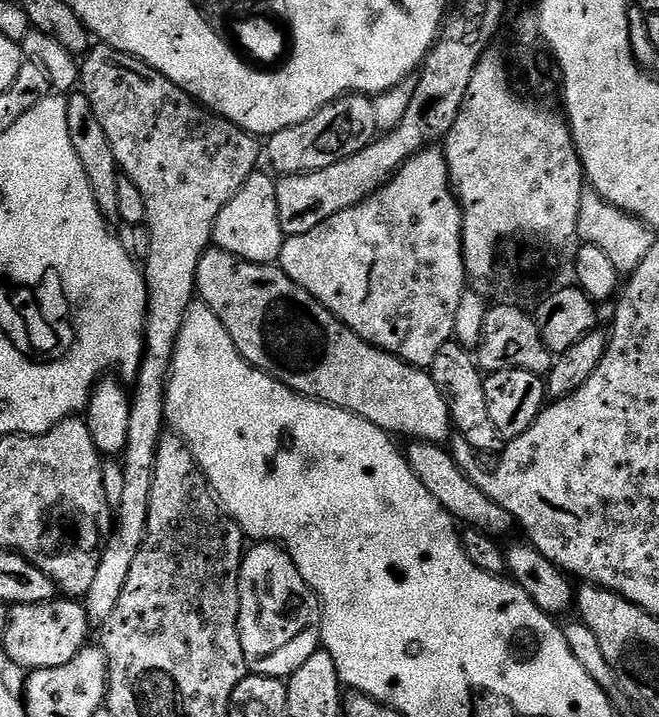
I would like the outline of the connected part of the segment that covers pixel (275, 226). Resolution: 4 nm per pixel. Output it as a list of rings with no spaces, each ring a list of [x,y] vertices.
[[[257,170],[244,183],[242,190],[222,206],[222,214],[214,222],[212,244],[226,250],[240,260],[255,264],[270,264],[280,259],[280,251],[285,242],[285,234],[278,222],[278,198],[276,180],[267,171]]]

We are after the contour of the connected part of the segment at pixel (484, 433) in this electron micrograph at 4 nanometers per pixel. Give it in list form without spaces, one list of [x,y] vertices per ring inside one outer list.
[[[453,338],[434,354],[434,362],[430,369],[434,386],[446,398],[448,413],[452,419],[453,429],[472,447],[473,453],[496,452],[501,447],[502,438],[497,434],[494,421],[490,419],[490,410],[486,406],[486,390],[484,389],[485,373],[476,365],[475,355],[465,348],[459,340]]]

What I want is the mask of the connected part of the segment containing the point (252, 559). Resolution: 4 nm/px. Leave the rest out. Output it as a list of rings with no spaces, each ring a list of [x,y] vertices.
[[[256,542],[251,545],[244,553],[244,560],[240,563],[240,637],[242,638],[242,650],[246,654],[246,662],[248,663],[249,673],[257,676],[279,676],[287,678],[292,675],[294,670],[298,670],[298,666],[302,666],[302,662],[306,662],[306,658],[310,658],[310,654],[314,654],[318,650],[318,640],[315,635],[300,636],[307,628],[315,629],[322,615],[320,601],[316,599],[316,593],[312,591],[312,587],[304,581],[302,574],[298,570],[298,566],[294,566],[292,557],[284,551],[281,545],[275,542]]]

